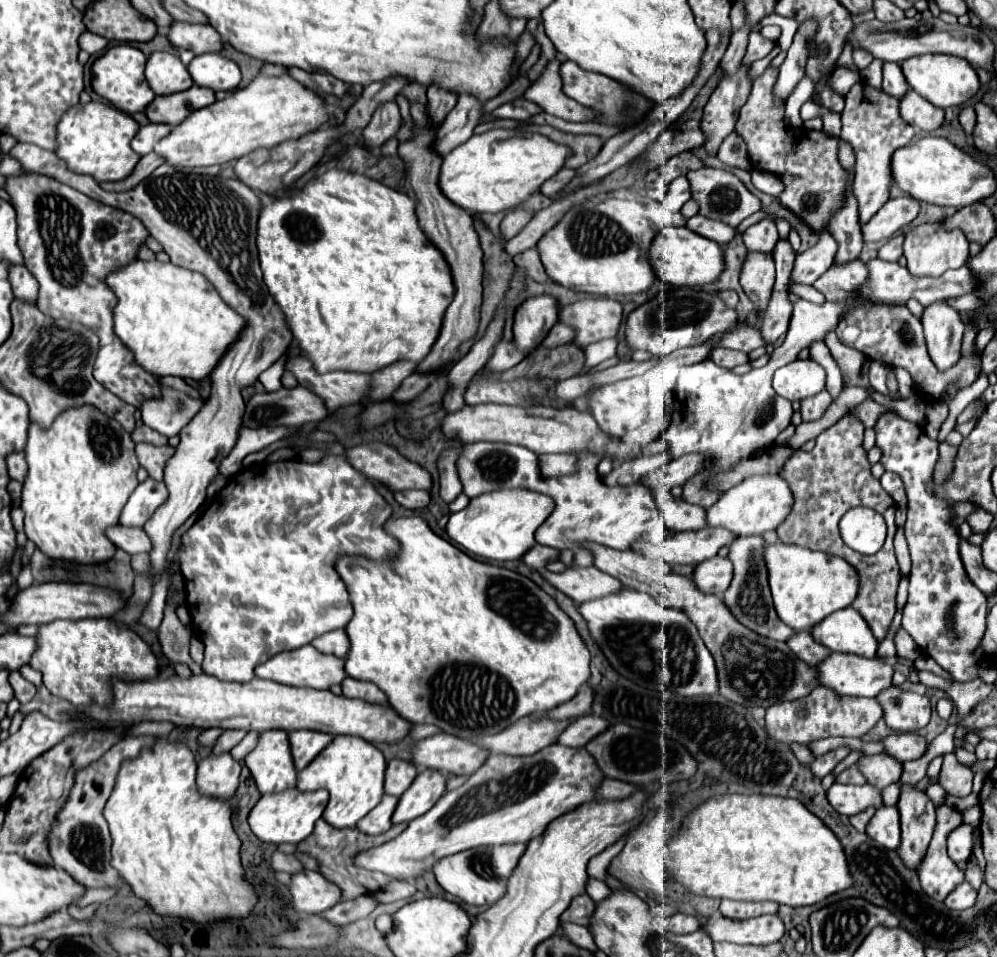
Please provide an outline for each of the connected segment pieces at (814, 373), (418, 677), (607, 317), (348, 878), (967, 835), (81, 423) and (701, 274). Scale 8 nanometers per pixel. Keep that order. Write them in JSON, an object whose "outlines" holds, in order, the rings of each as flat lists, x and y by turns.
{"outlines":[[[797,359,775,371,773,389,789,401,813,397,825,389,825,369,811,359]],[[421,517,389,519,385,529,393,537,397,537,399,543,403,545,401,557,393,559,391,563,377,563,377,561,369,561,365,557,341,557,341,561,337,561,337,571,347,585,347,591,351,595,351,605,353,605,353,619,345,627,349,639,351,639,351,651,347,655,345,671,347,671,349,677,371,681,381,691,385,691,389,705,401,717,405,717,411,723,437,725,445,733,461,737,461,739,483,737,485,733,499,733,501,729,507,729,509,725,513,725,513,721,519,721,521,717,527,717,531,713,541,713,541,711,547,713,547,711,559,707,561,703,567,703,569,699,573,699,577,695,579,687,583,683,587,683,589,661,591,661,587,645,579,637,571,617,567,613,563,613,559,609,559,605,555,603,555,599,551,595,547,595,541,587,537,587,531,579,523,577,515,571,471,559,461,549,457,549,449,541,435,535]],[[597,297,567,305,559,313,559,323,573,325,573,345,587,347,607,337,615,337,621,325,623,305,617,299]],[[319,819,317,825,315,825,315,829,313,829,313,833,311,833,305,841,301,841,301,843,297,845,297,849,299,849,299,851,305,851,305,853,309,853,309,855,313,855,313,857,319,861,321,873,323,873,329,881,333,881,335,885,339,885,339,887,343,889,343,899,355,899,355,897,359,897,359,895,363,895,363,893,375,893,375,891,383,889,389,881,393,881,393,877,385,877,385,875,365,875,365,873,367,873,365,869,357,869,357,867,353,865,353,857,355,857,357,853,369,849,369,847,377,847,377,845,383,845,385,841,395,839,403,829,405,829,405,823,393,825,393,827,389,829,389,833,371,837,371,835,365,835,365,833,361,833,361,831,357,831,357,829,335,829,335,827,329,825,325,819]],[[961,825,955,831,951,831,951,835,947,839,947,847,949,847,949,857,955,863,969,859,971,847,973,847,971,833,973,833,973,827,969,827,969,825]],[[87,405,63,411,47,431,31,425,25,455,29,473,23,483,21,509,25,513,27,539,53,561,97,565,113,559,117,547,107,539,105,529,119,525,121,509,125,507,129,493,133,493,133,489,139,485,139,461,135,457,135,443,131,441,131,435,117,421]],[[665,227,655,239,649,249,651,265,657,277,669,285,677,287,693,287,715,281,723,271,723,247,707,237,693,233,687,227]]]}

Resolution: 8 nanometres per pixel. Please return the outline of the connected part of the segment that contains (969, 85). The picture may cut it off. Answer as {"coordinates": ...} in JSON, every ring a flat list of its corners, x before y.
{"coordinates":[[919,55,905,59,901,63,903,75,913,91,917,91,921,97,931,101,933,105,945,109,951,105,961,105,967,99,971,99,979,89,979,77,975,69,961,57,949,57,949,55]]}

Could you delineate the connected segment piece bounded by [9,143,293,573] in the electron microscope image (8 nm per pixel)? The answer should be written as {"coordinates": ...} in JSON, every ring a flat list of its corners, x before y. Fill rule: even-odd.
{"coordinates":[[17,143,9,151,9,155,17,159,27,171,53,177,105,205,127,211,141,219,151,237,155,237,165,247,171,263,189,271,203,273,215,285,223,301,247,319,247,327,243,329,241,337,231,345,231,349,211,373,211,397,197,413,197,417,193,417,193,421,189,421,189,425,185,425,185,429,181,429,179,433,181,443,177,445,175,455,165,467,165,485,169,489,169,499,143,527,153,541,151,573,163,573,165,555,169,551,173,531,203,505,207,485,215,479,221,459,225,457,225,453,231,451,233,443,237,441,241,417,245,411,241,387,253,385,257,377,285,353,293,339,293,333,285,323,285,315,281,313,275,299,269,295,259,269,255,239,257,219,263,207,261,197,239,179,225,179,219,175,187,175,167,163,155,169,151,177,141,181,131,191,107,193,97,185,93,177,69,171,63,159,37,145],[269,333,271,339,265,339]]}

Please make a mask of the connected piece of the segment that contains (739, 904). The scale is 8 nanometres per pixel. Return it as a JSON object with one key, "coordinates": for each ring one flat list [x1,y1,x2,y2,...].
{"coordinates":[[723,899,719,911,725,913,725,917,735,919,735,921,743,921,749,917,759,917,759,915,769,915,769,913,777,913,779,905,773,901,763,901,763,903,751,903,751,901,731,901,731,899]]}

